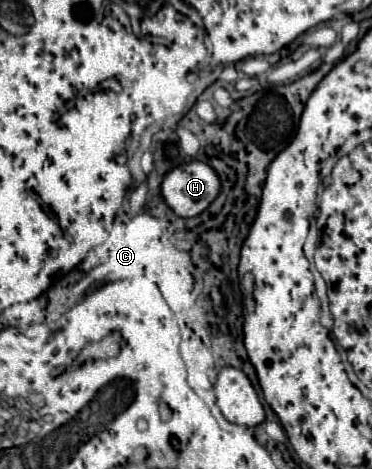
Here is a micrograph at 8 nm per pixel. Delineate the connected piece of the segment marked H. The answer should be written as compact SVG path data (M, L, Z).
M193 160L173 168L165 176L161 192L177 216L193 218L219 196L221 180L209 164Z

